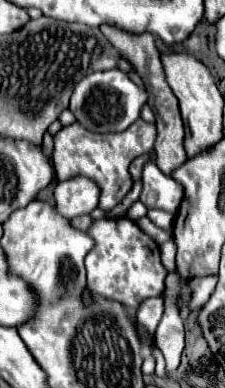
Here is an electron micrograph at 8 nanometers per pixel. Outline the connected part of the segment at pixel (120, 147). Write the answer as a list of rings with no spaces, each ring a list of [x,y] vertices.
[[[138,118],[128,130],[110,132],[110,134],[88,132],[80,122],[74,122],[70,126],[62,126],[62,130],[58,134],[54,134],[52,158],[54,158],[56,176],[58,176],[58,180],[70,180],[74,176],[86,176],[86,178],[94,180],[102,190],[100,208],[112,210],[128,194],[126,180],[128,180],[128,190],[134,184],[134,180],[128,172],[130,162],[136,156],[150,152],[154,148],[154,142],[156,142],[156,124],[144,122],[142,118]]]

